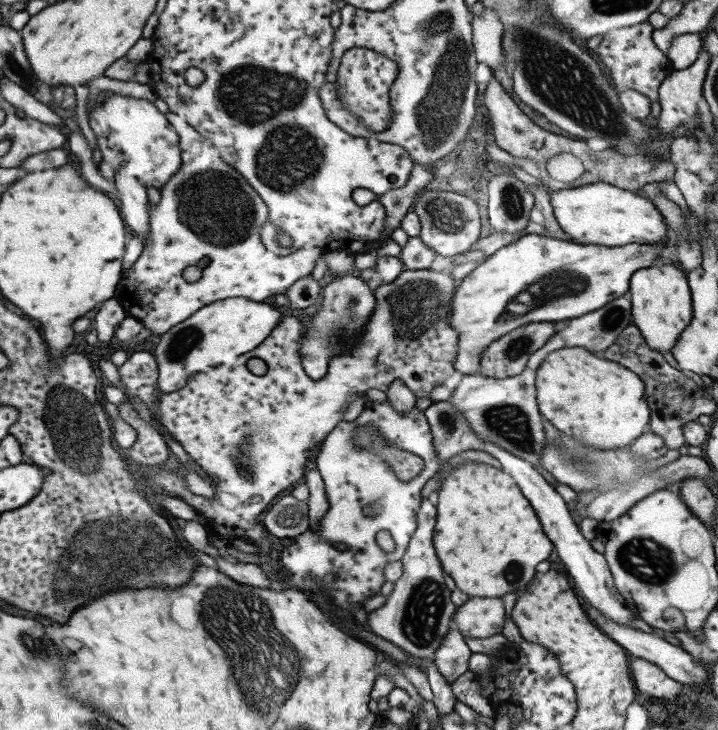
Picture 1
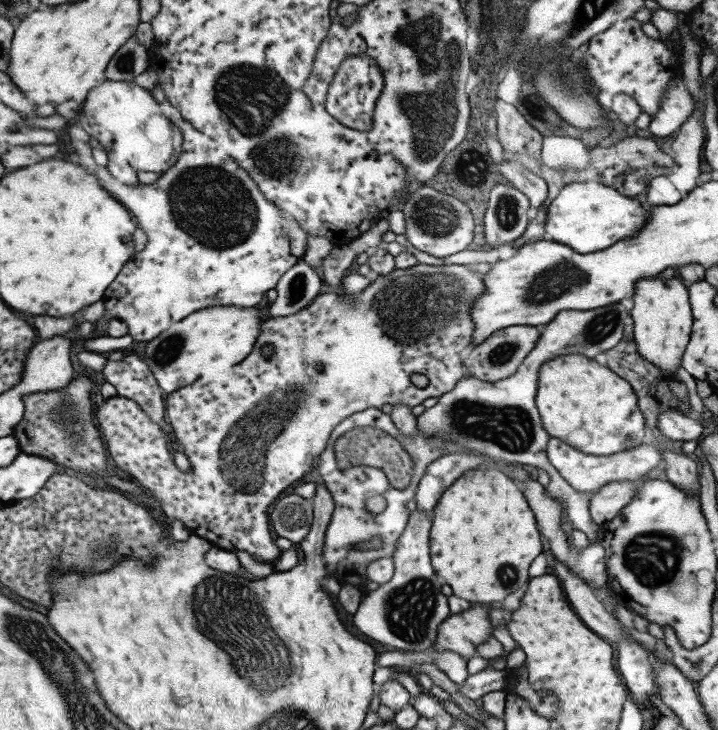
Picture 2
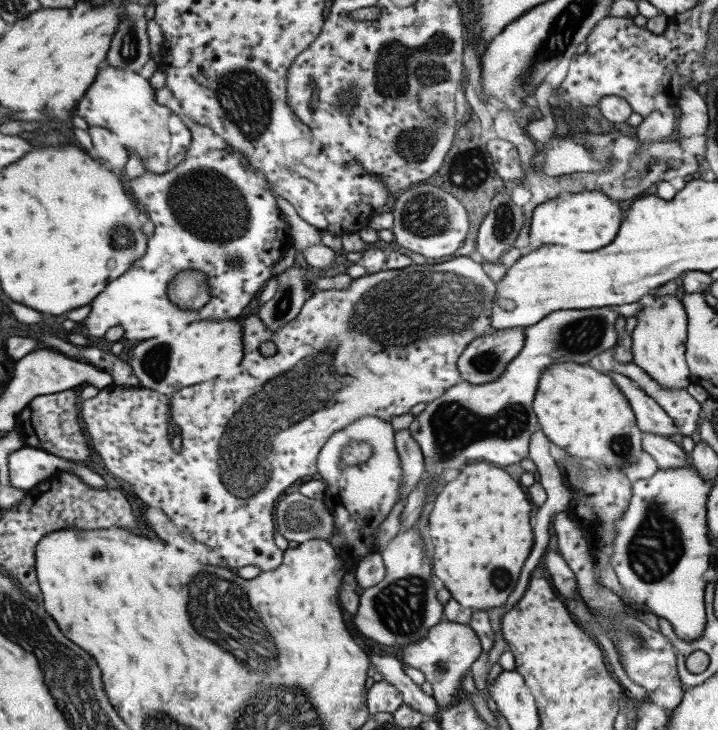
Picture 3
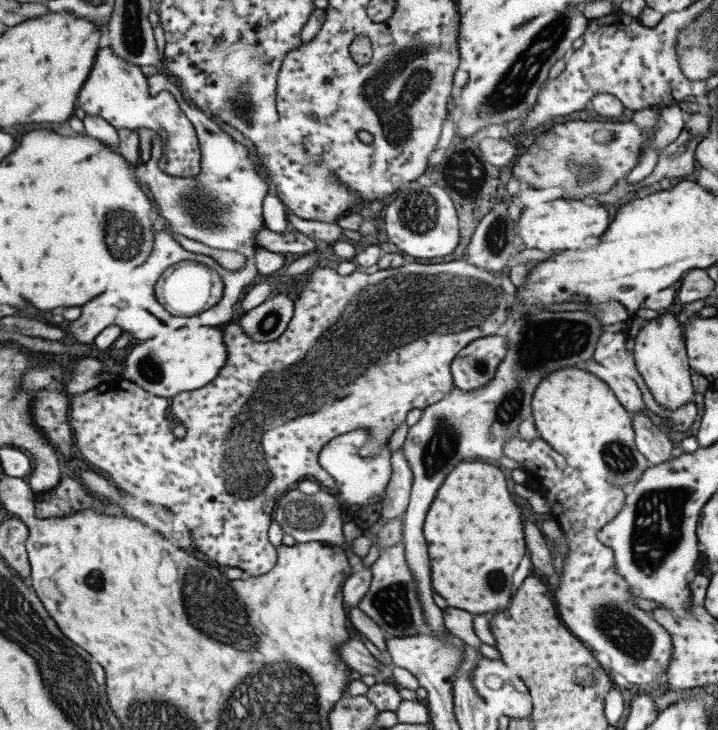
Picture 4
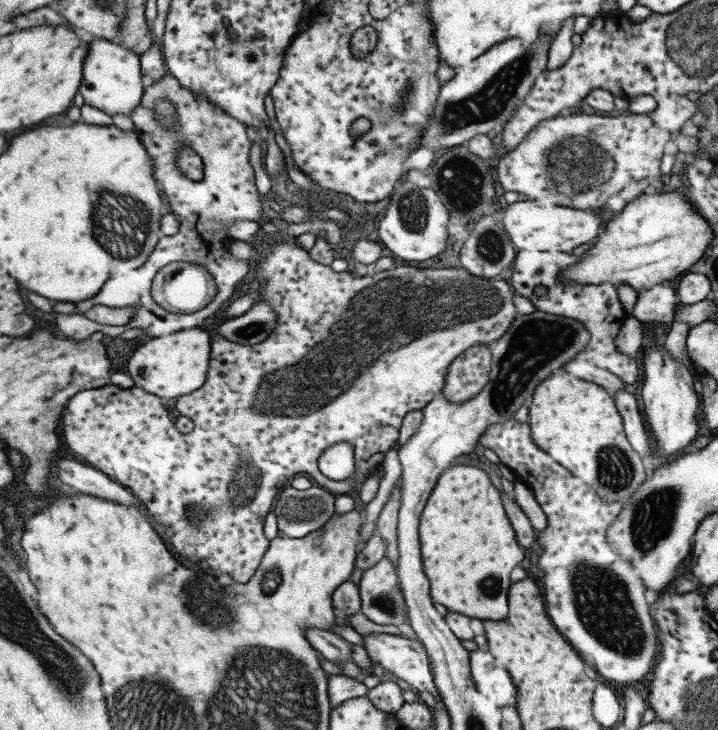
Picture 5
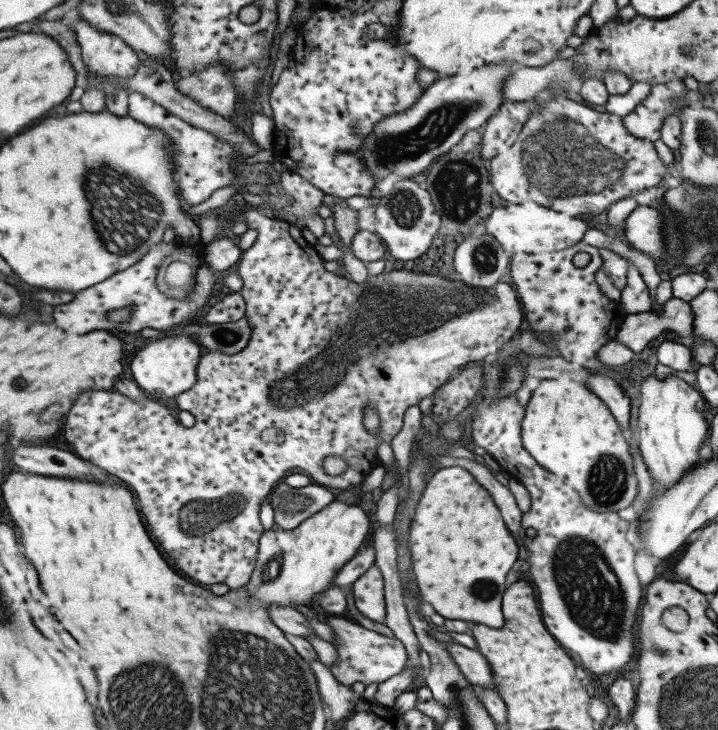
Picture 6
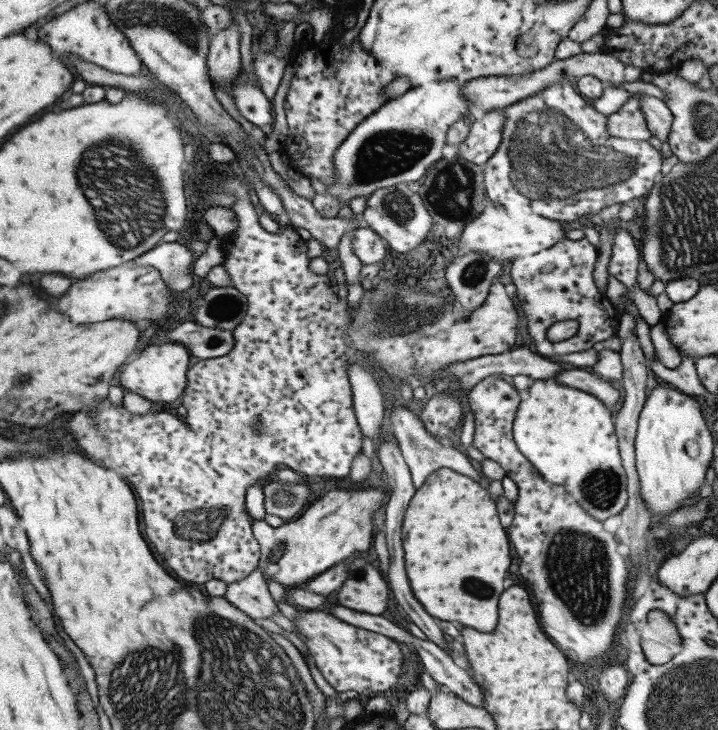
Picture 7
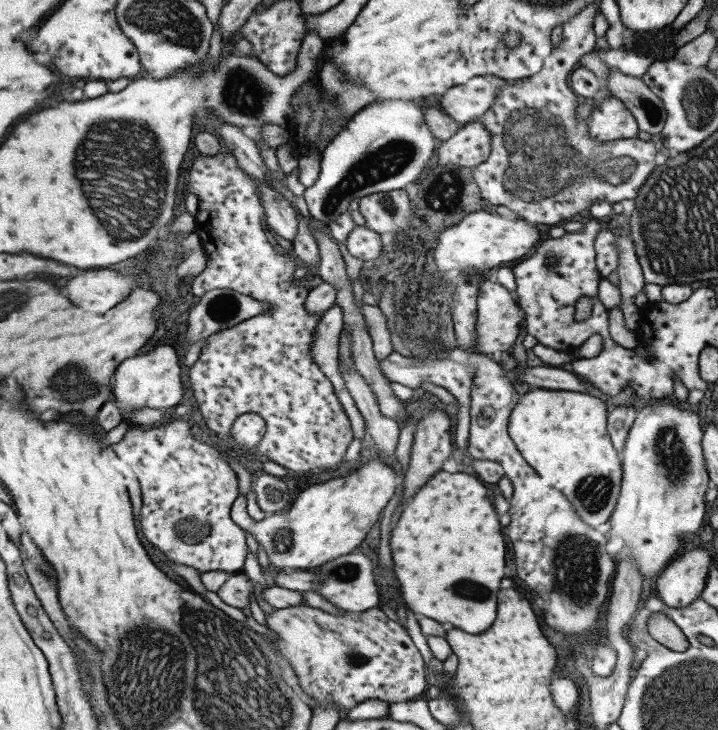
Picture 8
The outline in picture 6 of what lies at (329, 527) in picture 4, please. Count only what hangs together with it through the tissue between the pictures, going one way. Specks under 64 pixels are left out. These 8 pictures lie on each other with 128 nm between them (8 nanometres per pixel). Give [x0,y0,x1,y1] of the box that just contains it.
[266,483,333,530]

